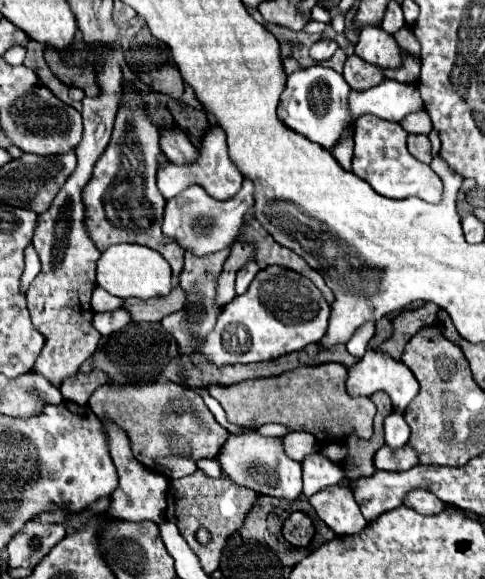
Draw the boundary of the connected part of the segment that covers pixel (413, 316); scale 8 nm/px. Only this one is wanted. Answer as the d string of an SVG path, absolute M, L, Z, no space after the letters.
M425 302L421 308L417 310L403 310L395 320L393 320L393 336L383 342L381 346L377 346L377 352L389 354L395 360L401 360L401 352L403 346L415 336L415 332L423 326L431 326L435 322L437 316L437 304L433 302Z

